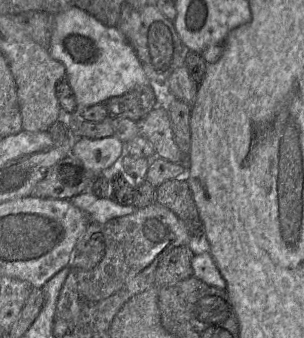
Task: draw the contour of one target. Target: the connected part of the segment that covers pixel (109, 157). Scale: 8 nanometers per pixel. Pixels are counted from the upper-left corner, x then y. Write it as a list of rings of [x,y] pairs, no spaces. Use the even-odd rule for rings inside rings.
[[[115,135],[99,139],[82,137],[71,151],[71,155],[95,174],[95,179],[115,167],[116,160],[125,154],[128,154],[125,152],[125,143]]]

